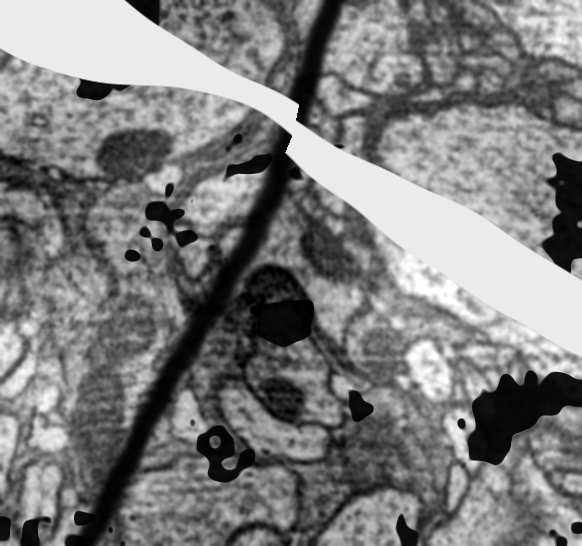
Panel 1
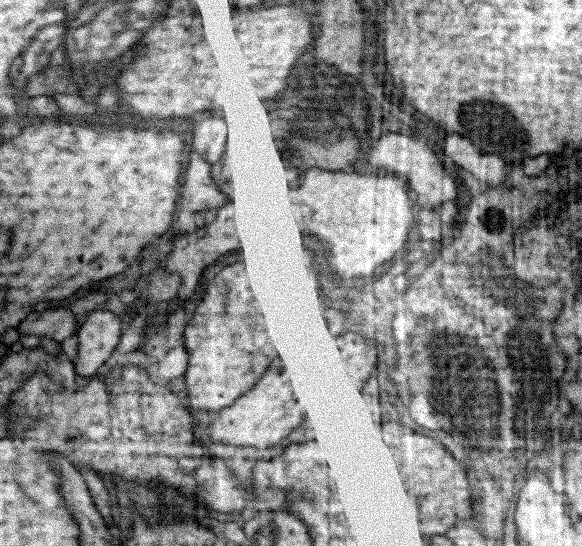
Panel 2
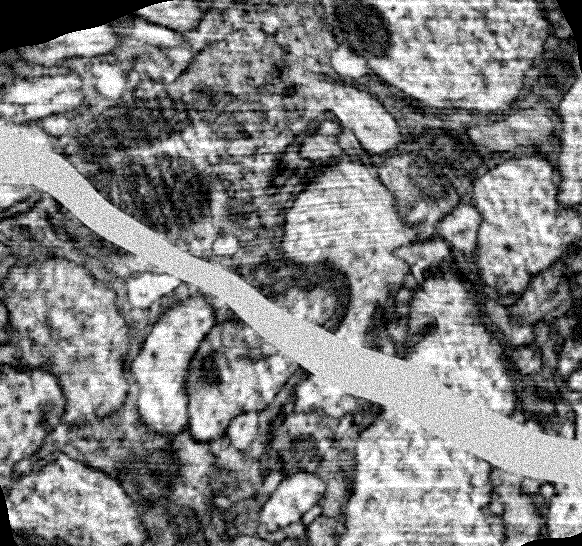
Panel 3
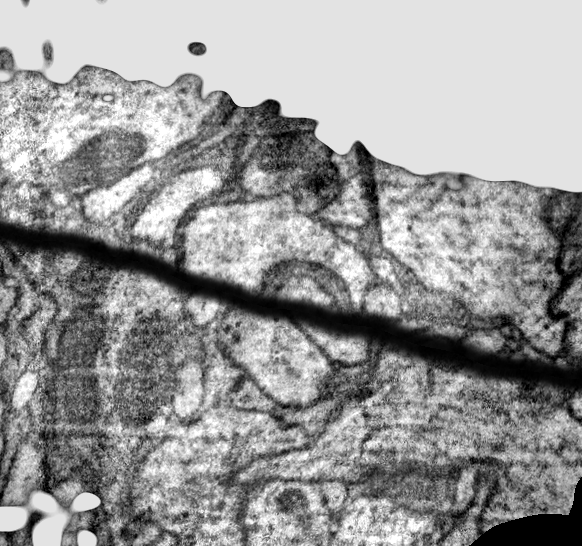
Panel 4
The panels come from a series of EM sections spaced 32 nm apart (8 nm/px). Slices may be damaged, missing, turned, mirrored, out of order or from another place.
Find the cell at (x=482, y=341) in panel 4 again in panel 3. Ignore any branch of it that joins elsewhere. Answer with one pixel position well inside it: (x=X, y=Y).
(x=322, y=537)

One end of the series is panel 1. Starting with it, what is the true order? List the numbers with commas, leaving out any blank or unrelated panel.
1, 3, 2, 4

